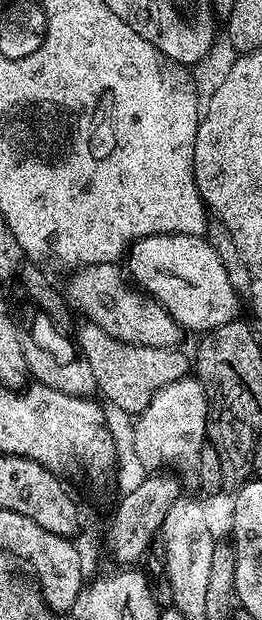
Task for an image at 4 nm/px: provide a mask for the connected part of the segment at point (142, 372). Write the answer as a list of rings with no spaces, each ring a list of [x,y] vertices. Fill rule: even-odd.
[[[90,321],[82,324],[79,331],[81,357],[89,361],[93,369],[96,392],[104,395],[119,411],[137,417],[147,408],[149,401],[165,385],[178,379],[188,378],[193,363],[183,349],[173,347],[138,347],[120,339],[114,339],[105,329]]]

